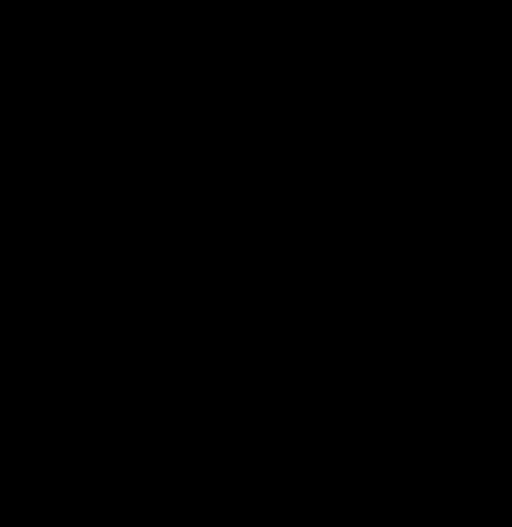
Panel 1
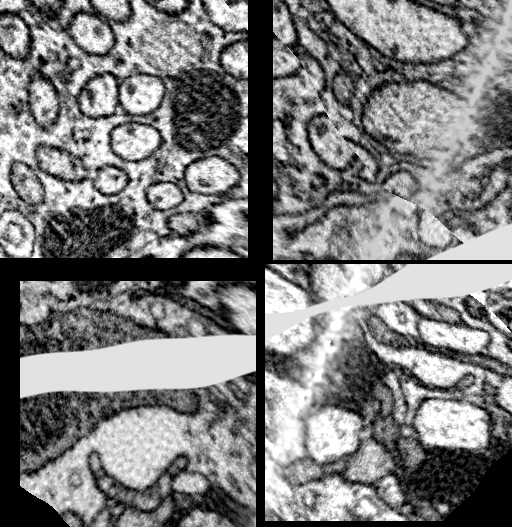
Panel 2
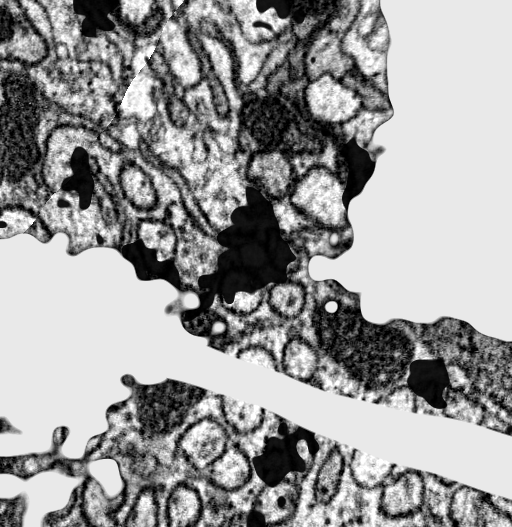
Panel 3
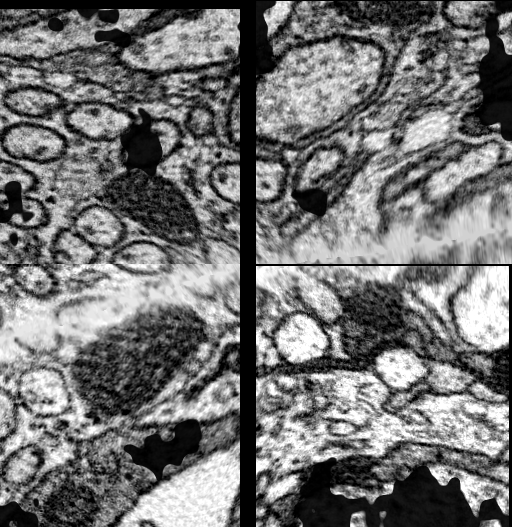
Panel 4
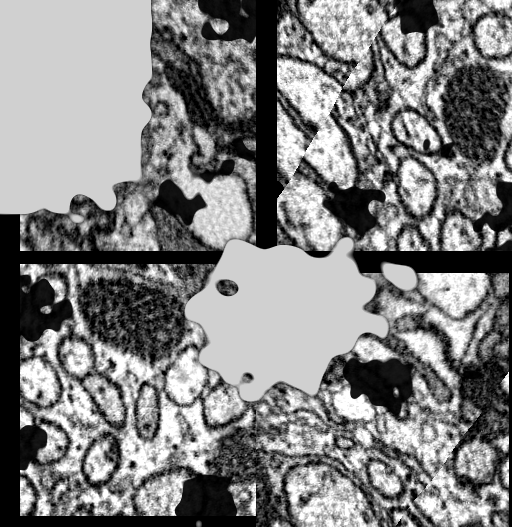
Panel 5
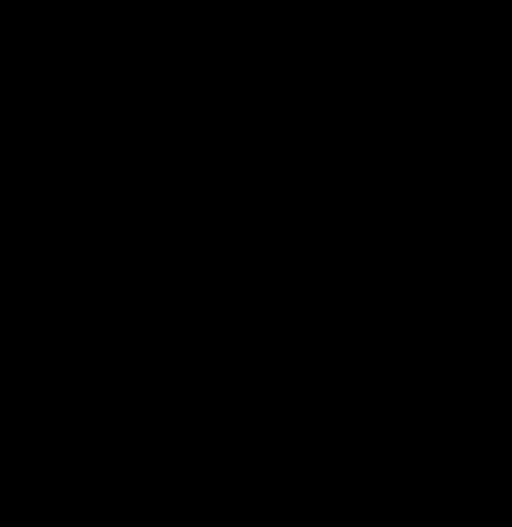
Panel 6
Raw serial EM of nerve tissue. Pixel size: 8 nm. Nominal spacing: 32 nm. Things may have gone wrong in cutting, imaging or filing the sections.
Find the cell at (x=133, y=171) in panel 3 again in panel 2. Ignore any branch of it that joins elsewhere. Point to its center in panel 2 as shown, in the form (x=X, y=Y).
(x=401, y=183)

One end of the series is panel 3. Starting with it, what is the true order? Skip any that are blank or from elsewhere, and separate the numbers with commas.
3, 5, 4, 2

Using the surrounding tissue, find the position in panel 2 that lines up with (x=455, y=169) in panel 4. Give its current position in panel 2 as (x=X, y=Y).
(x=446, y=333)

